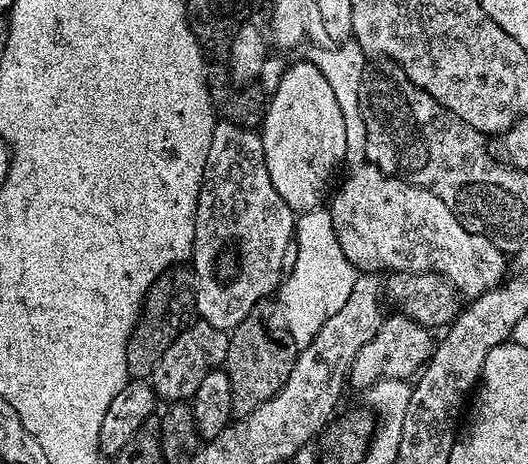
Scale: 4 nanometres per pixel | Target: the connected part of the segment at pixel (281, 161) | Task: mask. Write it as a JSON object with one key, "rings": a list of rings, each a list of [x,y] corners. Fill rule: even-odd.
{"rings":[[[302,60],[294,66],[293,63],[286,65],[285,75],[279,80],[279,84],[268,99],[265,121],[261,123],[259,133],[267,160],[267,172],[271,176],[271,184],[275,184],[275,192],[279,192],[279,196],[283,196],[285,203],[295,212],[318,209],[330,193],[329,177],[332,176],[333,169],[347,158],[349,149],[347,128],[343,112],[339,112],[335,92],[331,92],[331,84],[327,84],[323,72],[319,72],[319,68],[315,68],[313,62]]]}

